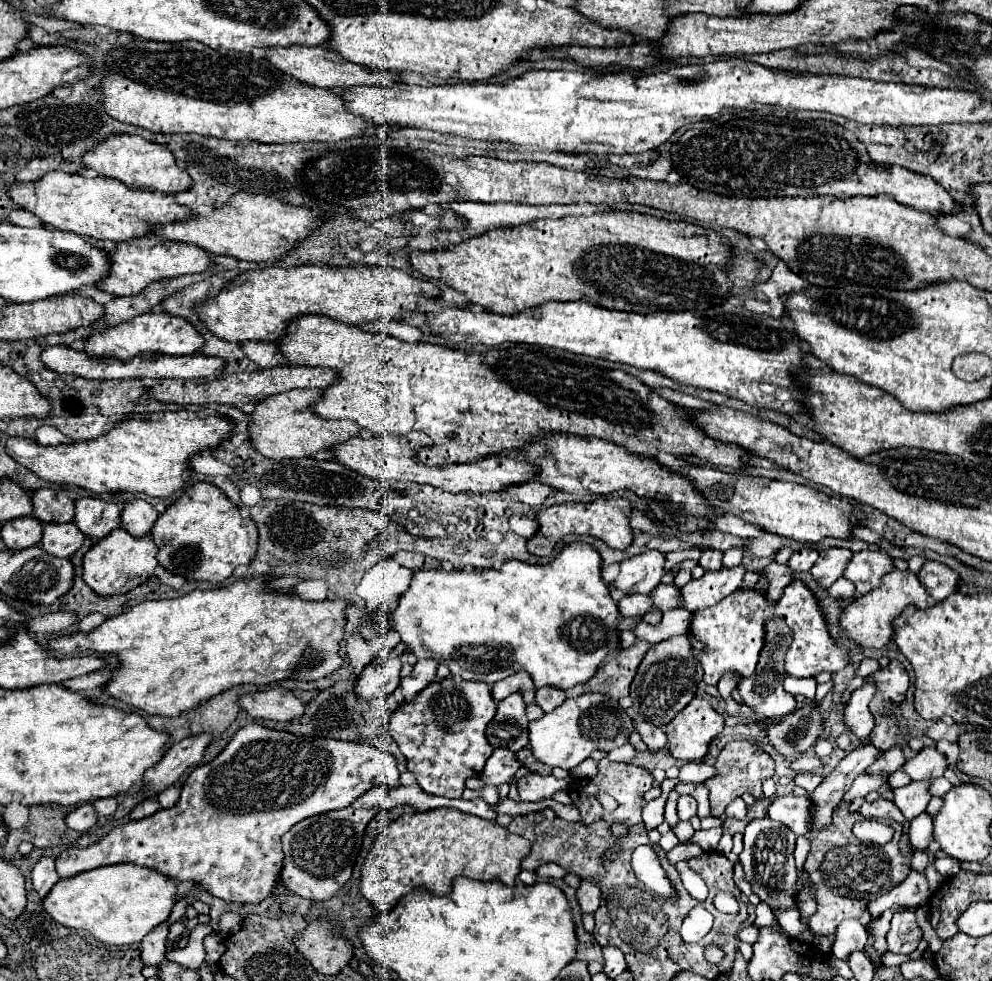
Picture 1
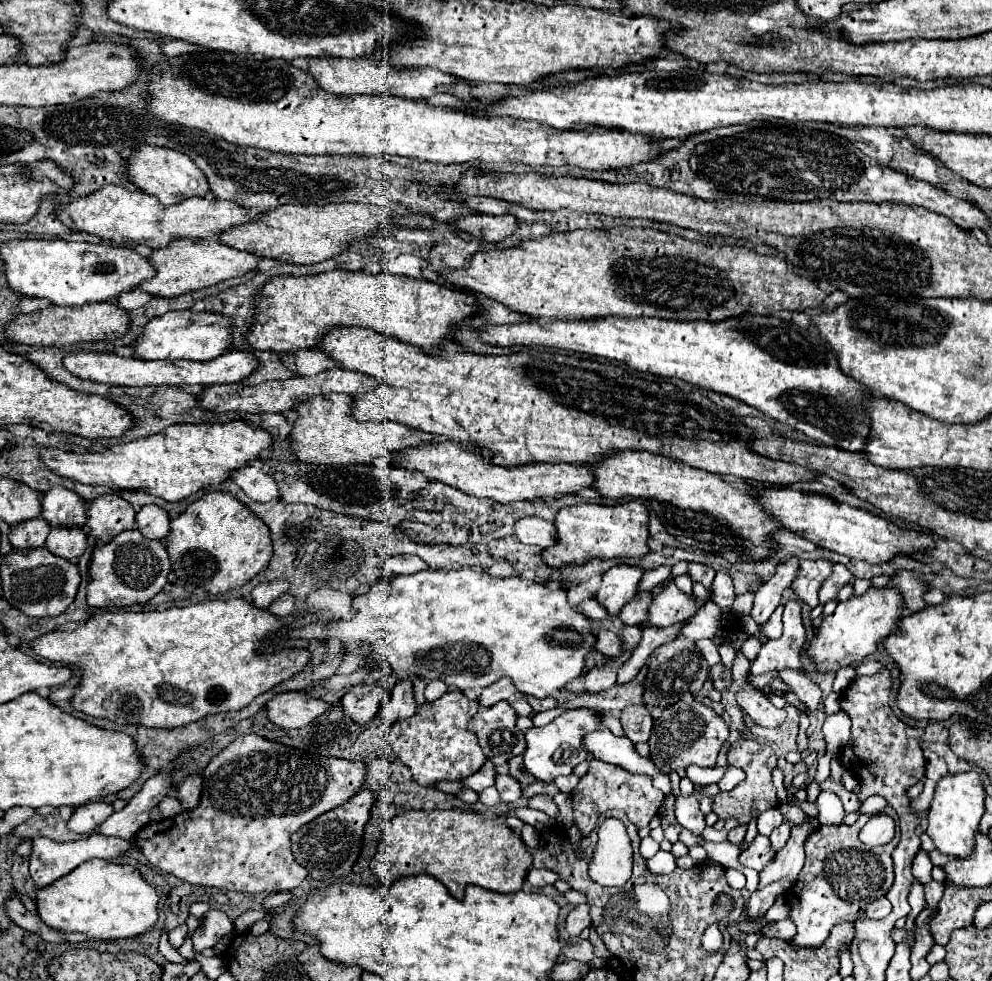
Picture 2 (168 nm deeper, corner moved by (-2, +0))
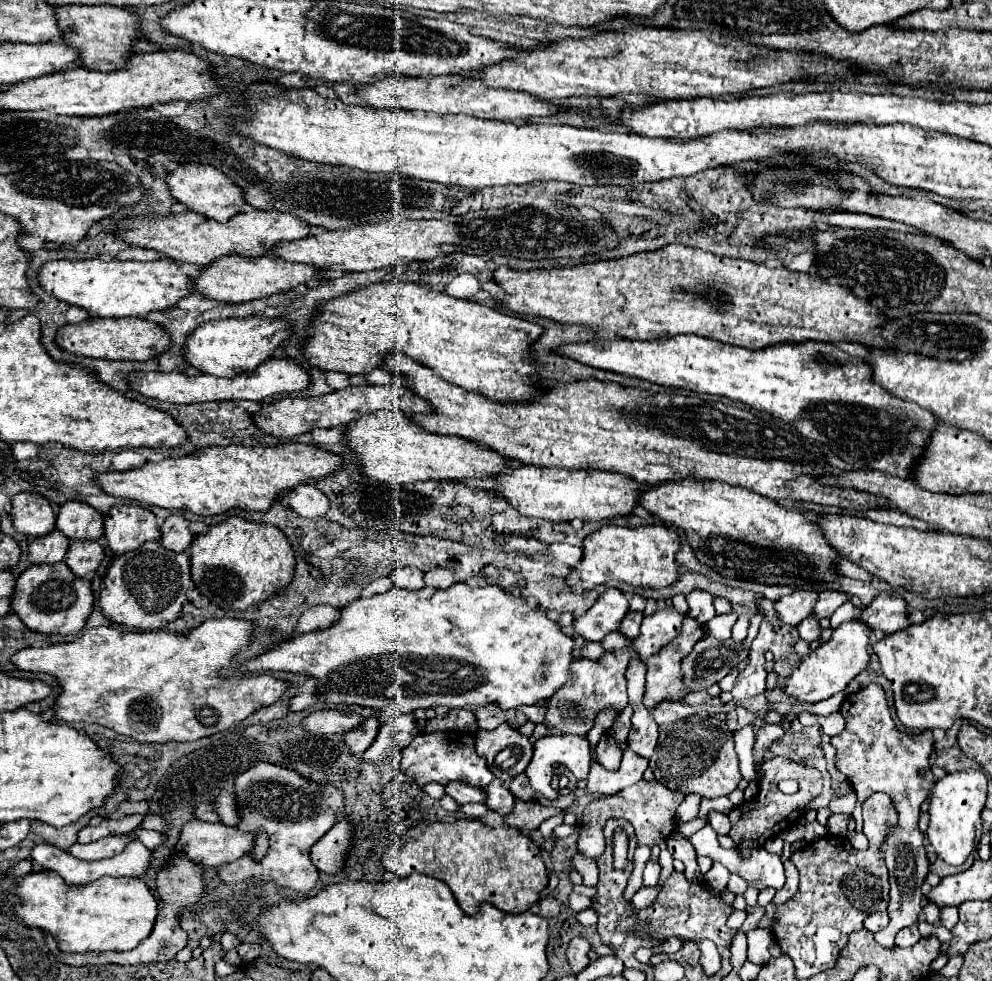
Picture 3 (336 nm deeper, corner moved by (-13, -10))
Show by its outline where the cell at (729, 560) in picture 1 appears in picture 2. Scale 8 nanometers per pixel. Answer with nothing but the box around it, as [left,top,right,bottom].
[709,573,735,611]

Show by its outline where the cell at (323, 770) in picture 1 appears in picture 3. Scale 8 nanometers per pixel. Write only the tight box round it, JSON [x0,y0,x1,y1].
[214,761,344,895]

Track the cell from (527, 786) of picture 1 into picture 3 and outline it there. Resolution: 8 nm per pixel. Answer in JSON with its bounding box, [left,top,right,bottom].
[486,779,518,815]

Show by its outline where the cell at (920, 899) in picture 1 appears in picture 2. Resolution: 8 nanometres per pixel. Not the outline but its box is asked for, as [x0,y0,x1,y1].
[865,897,891,919]

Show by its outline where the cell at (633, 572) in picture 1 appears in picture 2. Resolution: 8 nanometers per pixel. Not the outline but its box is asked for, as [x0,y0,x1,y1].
[595,565,643,615]

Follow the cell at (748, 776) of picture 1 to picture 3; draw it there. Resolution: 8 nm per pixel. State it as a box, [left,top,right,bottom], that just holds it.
[728,757,822,849]

